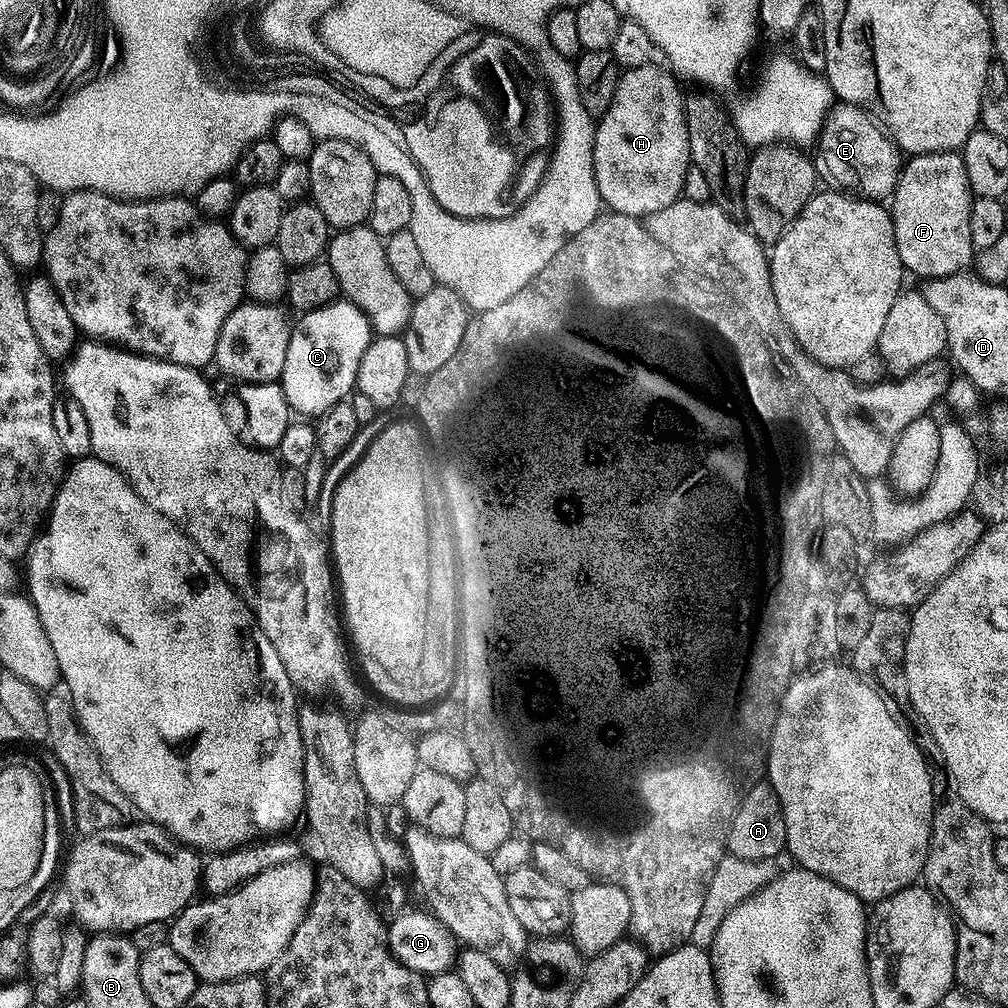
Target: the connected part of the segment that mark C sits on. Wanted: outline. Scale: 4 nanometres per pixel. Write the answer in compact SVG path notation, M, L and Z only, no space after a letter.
M343 298L331 300L329 304L319 304L318 307L303 313L293 323L290 346L286 346L286 366L282 366L282 374L278 381L281 390L286 394L289 409L293 413L301 412L304 415L301 417L304 418L319 418L335 404L347 401L356 386L358 362L362 362L362 354L366 354L366 346L373 338L374 333L368 325L366 314L362 314L358 306Z

